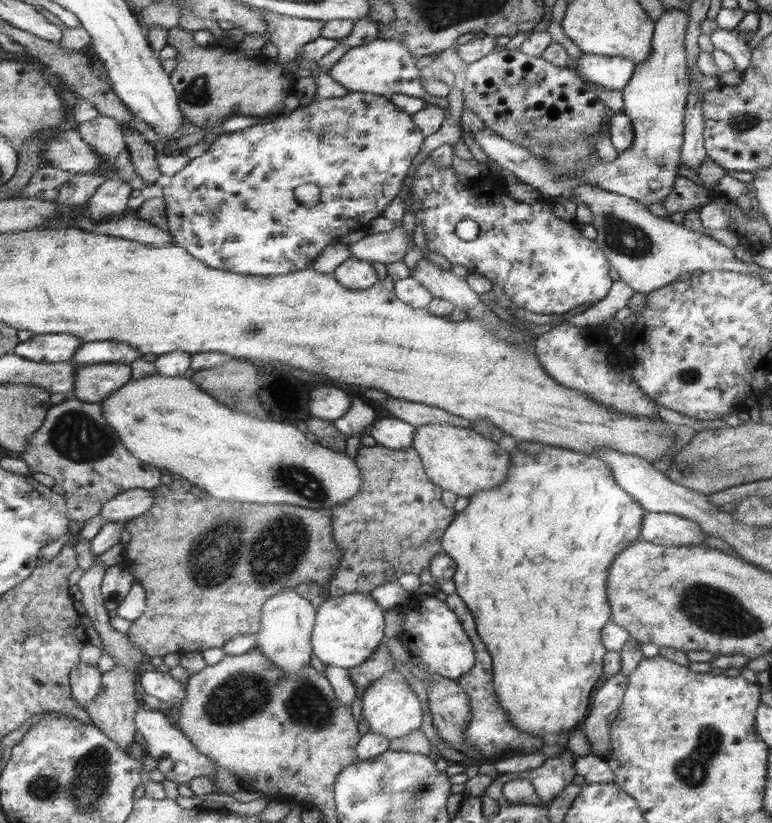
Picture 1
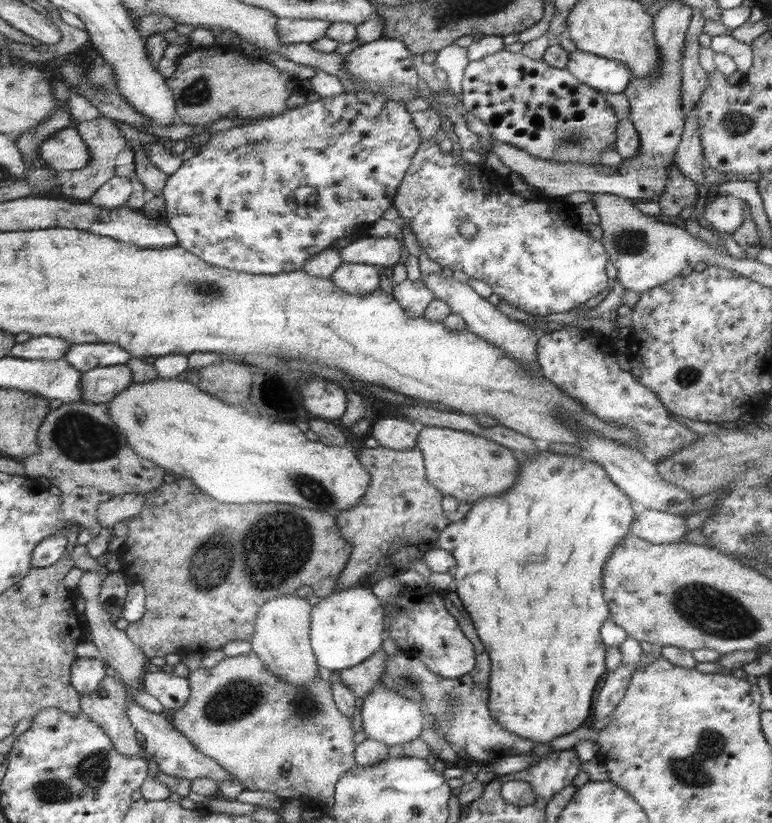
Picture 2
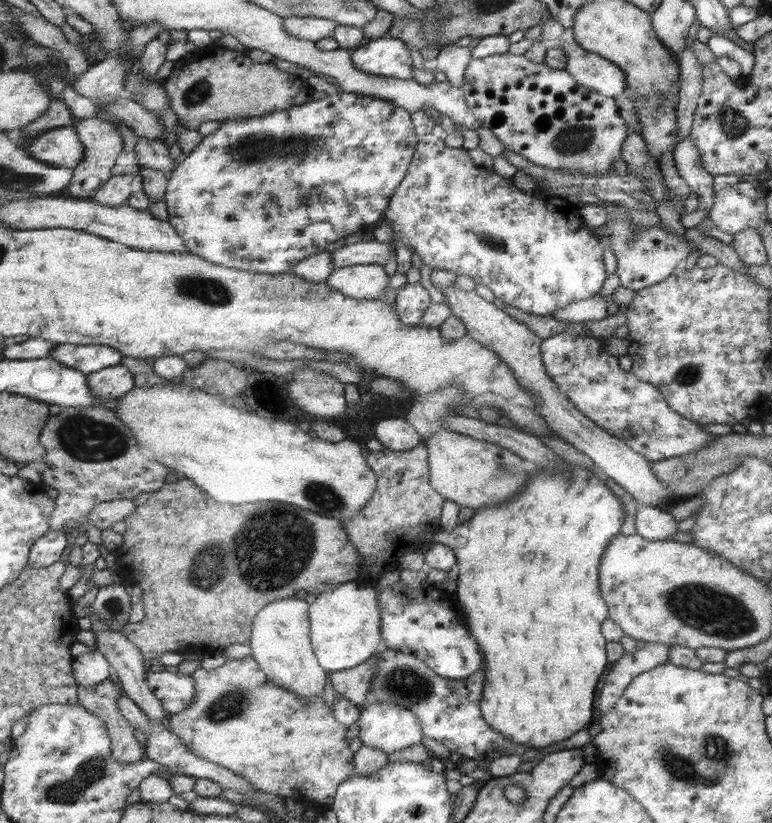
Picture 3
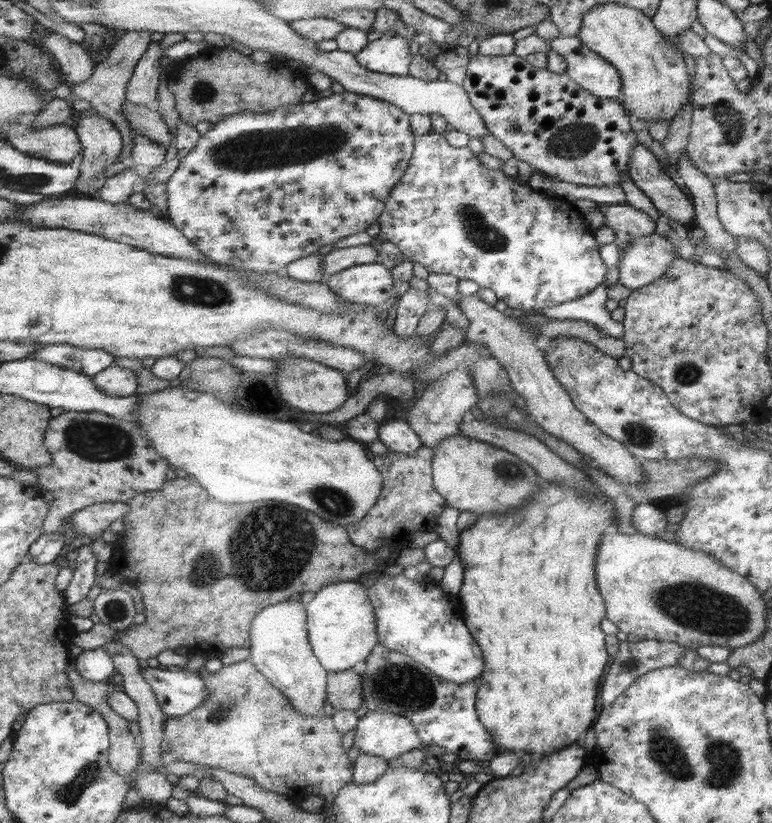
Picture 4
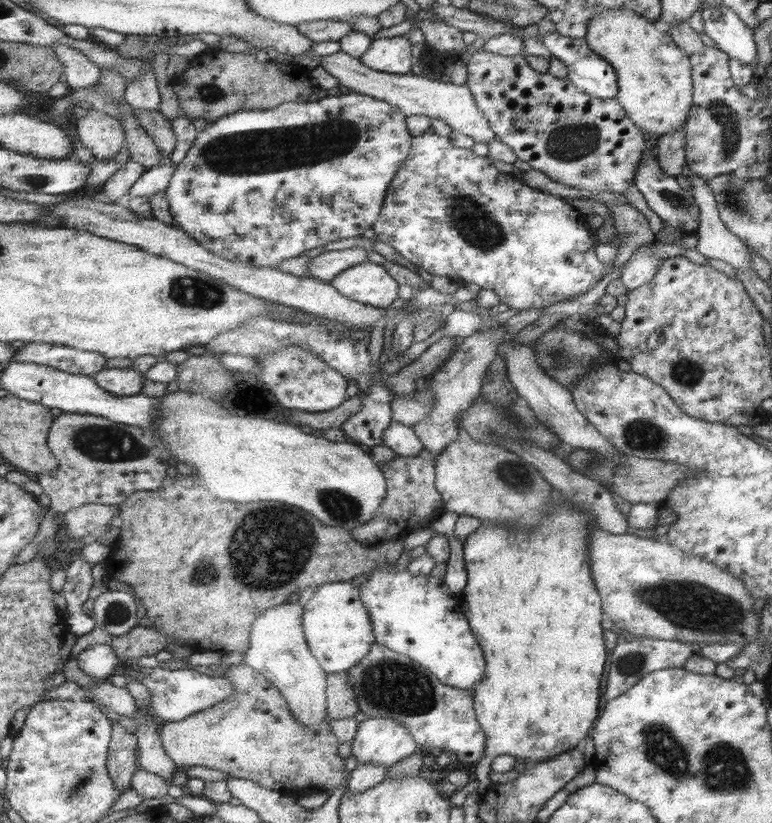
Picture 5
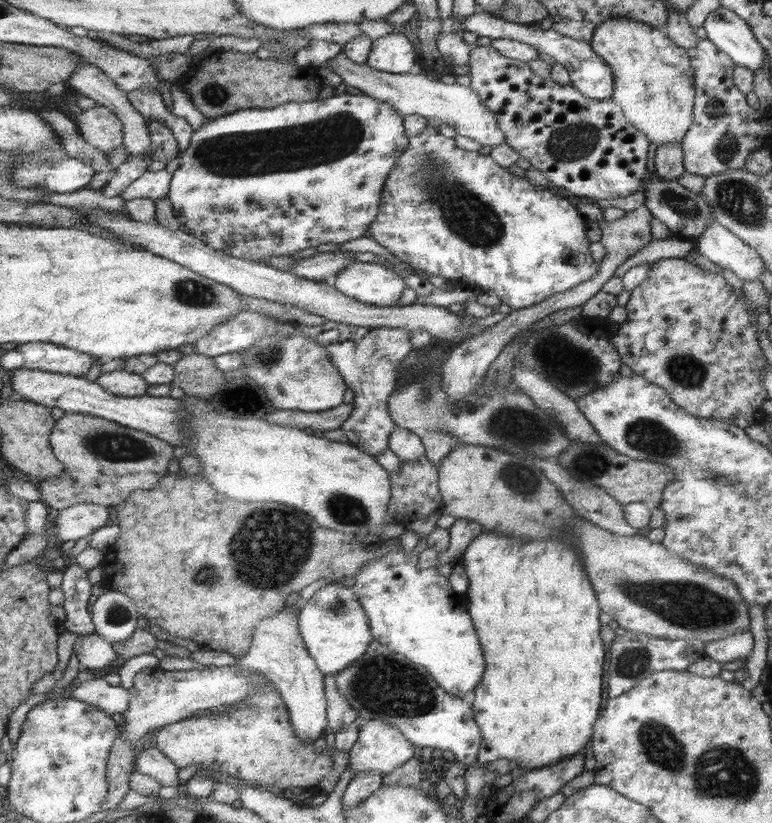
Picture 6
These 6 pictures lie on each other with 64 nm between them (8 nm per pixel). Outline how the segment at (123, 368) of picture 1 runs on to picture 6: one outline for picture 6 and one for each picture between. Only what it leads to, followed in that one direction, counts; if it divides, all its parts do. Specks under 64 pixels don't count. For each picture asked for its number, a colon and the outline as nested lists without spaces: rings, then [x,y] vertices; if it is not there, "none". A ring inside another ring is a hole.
2: [[[131,366],[93,368],[83,374],[83,400],[87,404],[111,404],[121,392],[133,386]]]
3: [[[113,366],[99,370],[89,376],[91,392],[99,400],[121,400],[125,394],[135,390],[135,374],[129,366]]]
4: [[[111,366],[93,378],[97,388],[109,396],[135,396],[139,392],[139,376],[123,366]]]
5: [[[105,368],[97,376],[97,384],[111,392],[113,396],[135,396],[143,392],[145,374],[139,370],[121,370],[121,368]]]
6: [[[115,370],[115,372],[101,372],[99,378],[95,380],[109,392],[125,398],[137,398],[137,396],[147,396],[149,394],[149,382],[145,380],[143,374],[129,372],[129,370]]]

